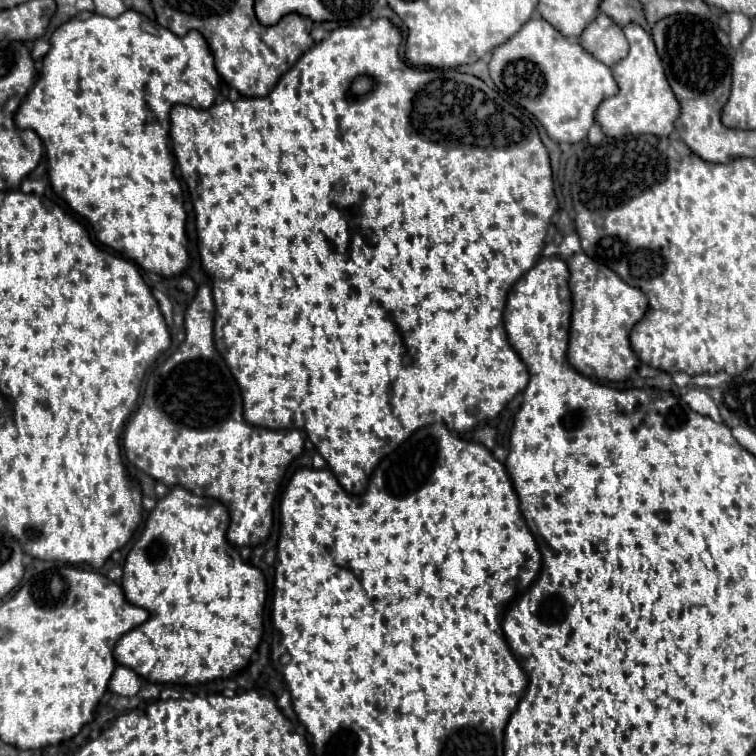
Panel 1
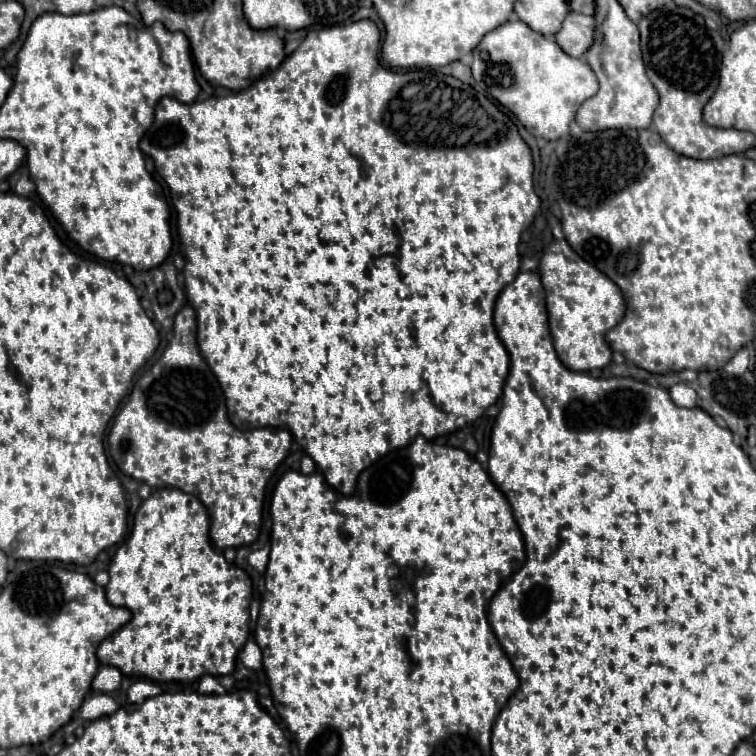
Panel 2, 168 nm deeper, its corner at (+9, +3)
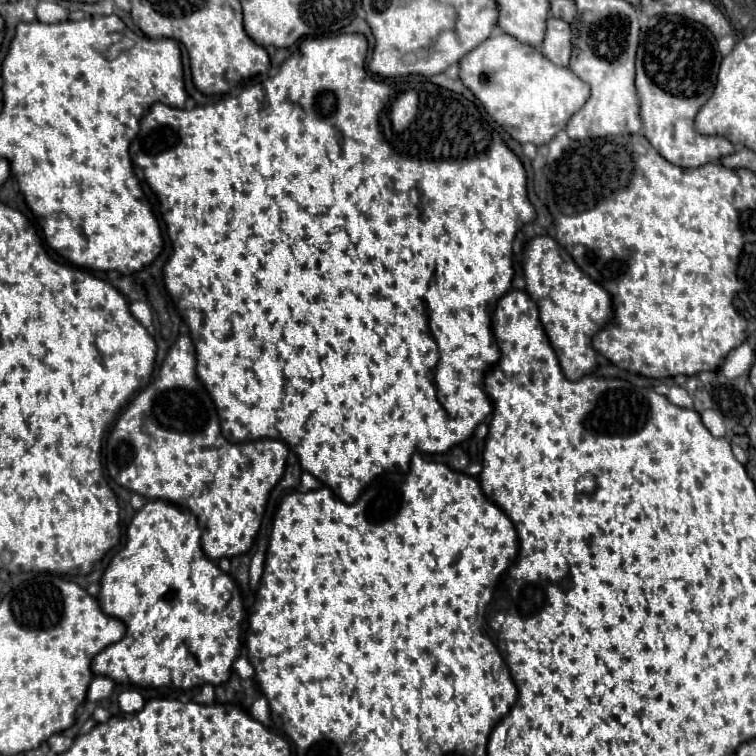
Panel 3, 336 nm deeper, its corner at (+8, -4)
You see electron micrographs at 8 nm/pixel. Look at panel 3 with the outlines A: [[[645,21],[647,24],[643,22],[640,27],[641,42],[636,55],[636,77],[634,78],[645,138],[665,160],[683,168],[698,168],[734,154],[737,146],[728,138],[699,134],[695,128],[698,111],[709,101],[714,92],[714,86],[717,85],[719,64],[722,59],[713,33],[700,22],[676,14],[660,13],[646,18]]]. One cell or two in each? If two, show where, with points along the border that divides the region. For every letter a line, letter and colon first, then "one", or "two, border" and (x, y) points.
A: one

